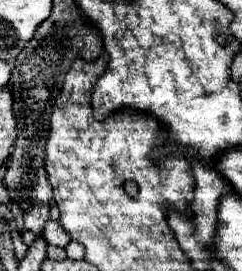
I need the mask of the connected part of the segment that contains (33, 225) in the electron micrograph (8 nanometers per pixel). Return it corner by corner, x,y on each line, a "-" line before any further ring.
42,205
42,207
30,207
28,213
24,213
24,233
22,239
24,243
30,247
38,237
44,235
44,223
50,217
50,207

